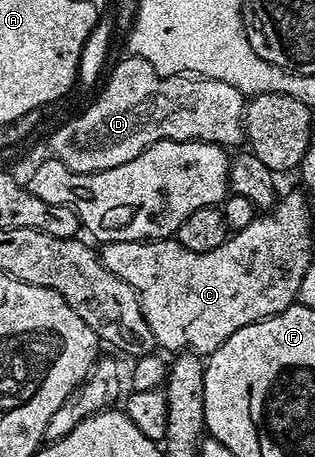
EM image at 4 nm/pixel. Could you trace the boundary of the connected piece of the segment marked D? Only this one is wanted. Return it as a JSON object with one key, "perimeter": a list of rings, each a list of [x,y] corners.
{"perimeter":[[[136,56],[122,57],[116,66],[108,71],[109,79],[105,82],[105,87],[97,94],[97,99],[82,112],[78,118],[70,120],[66,126],[61,126],[49,138],[49,151],[52,157],[58,158],[63,164],[67,164],[67,168],[71,168],[71,172],[76,174],[90,174],[91,172],[99,172],[107,168],[119,168],[119,164],[127,164],[127,160],[135,160],[135,156],[139,156],[148,146],[161,142],[165,138],[172,142],[215,142],[219,146],[232,148],[246,141],[245,136],[245,103],[246,95],[241,93],[239,88],[231,88],[231,84],[223,84],[223,80],[215,80],[214,78],[203,78],[200,76],[162,76],[155,72],[155,68],[147,60]]]}

